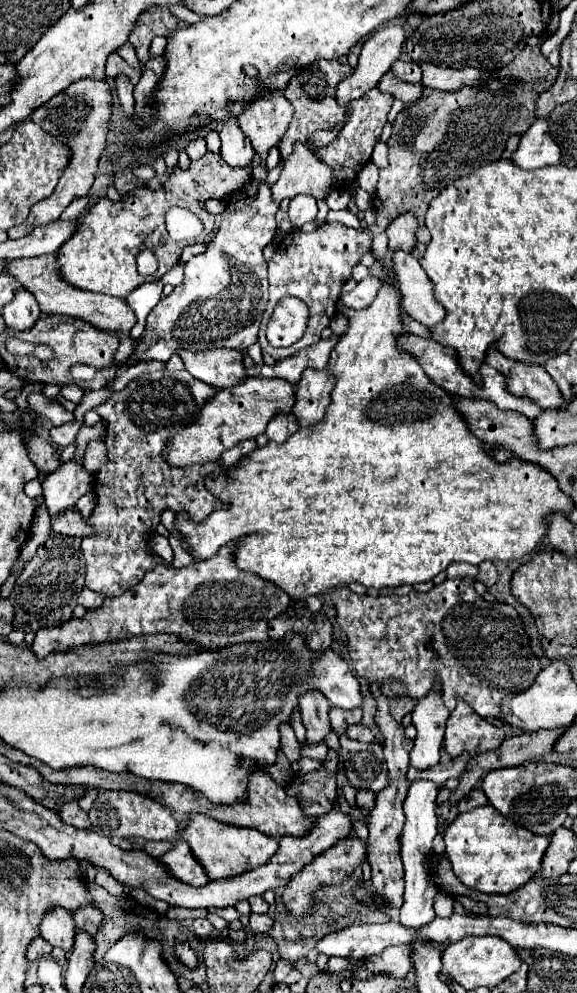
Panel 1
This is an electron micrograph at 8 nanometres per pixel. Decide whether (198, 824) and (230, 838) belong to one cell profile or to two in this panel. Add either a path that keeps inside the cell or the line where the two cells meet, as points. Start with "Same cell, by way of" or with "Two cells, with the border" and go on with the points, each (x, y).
Same cell, by way of (213, 836)

